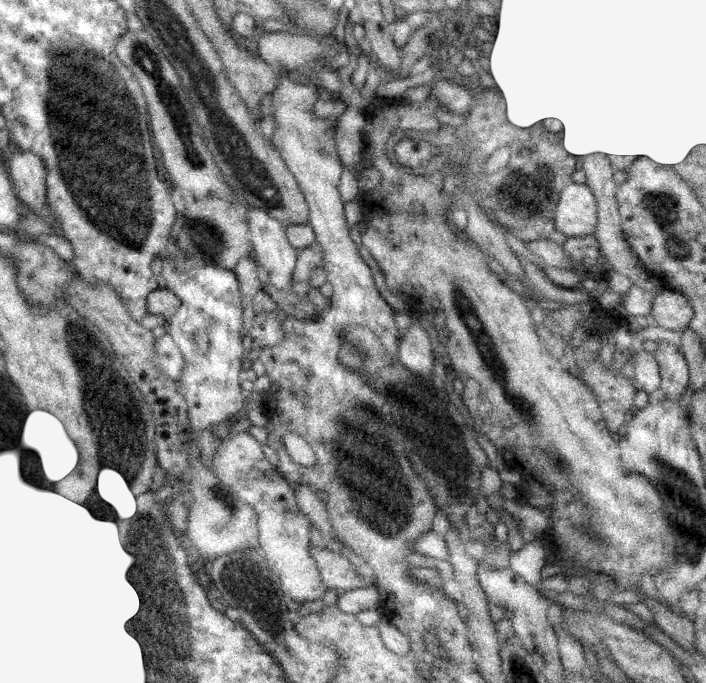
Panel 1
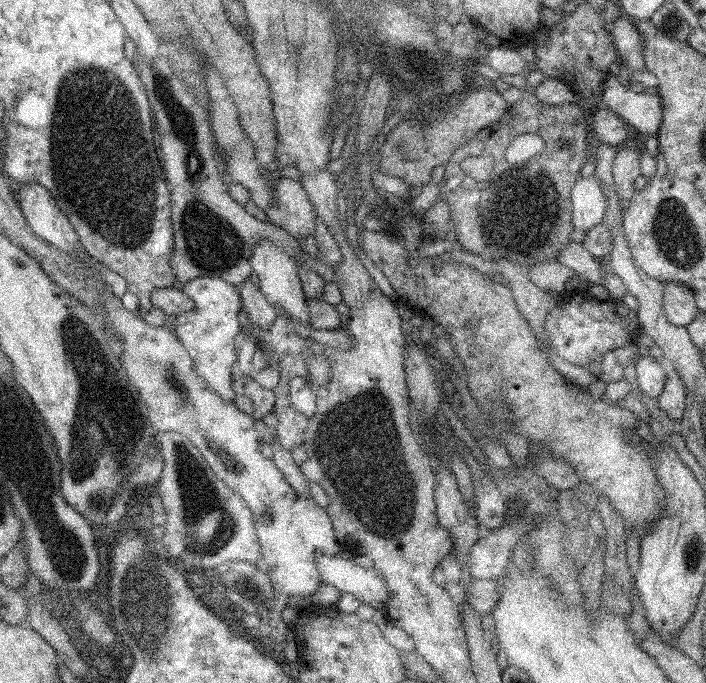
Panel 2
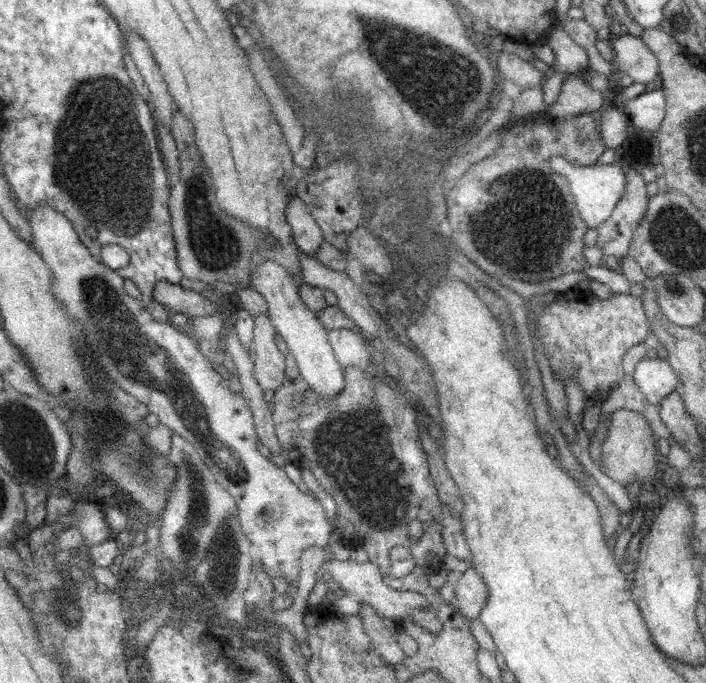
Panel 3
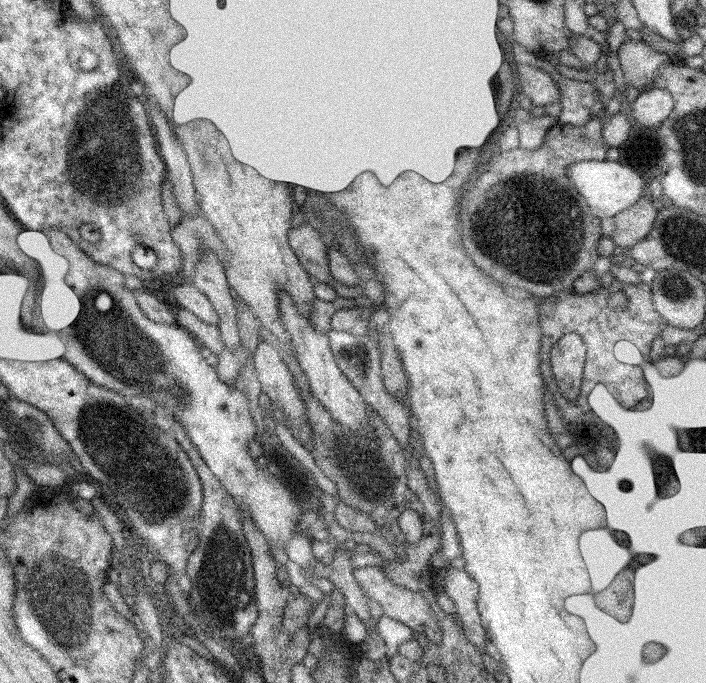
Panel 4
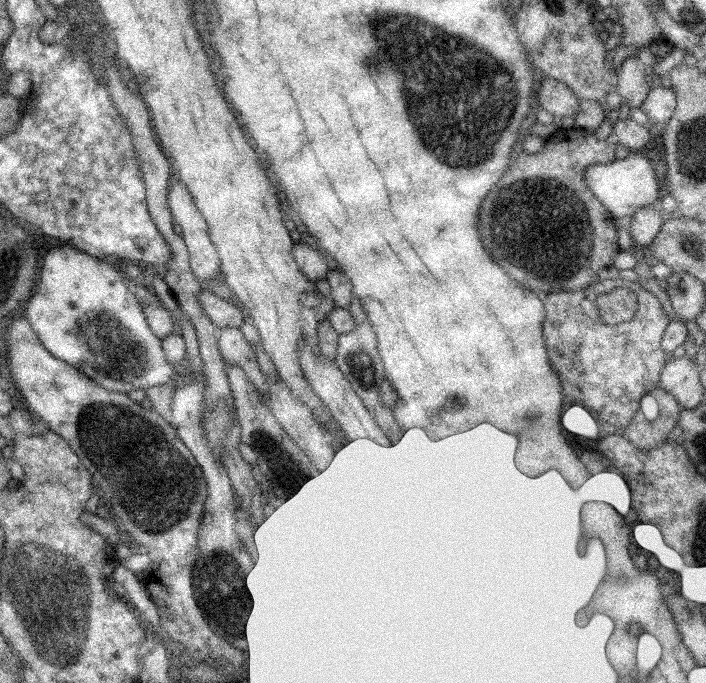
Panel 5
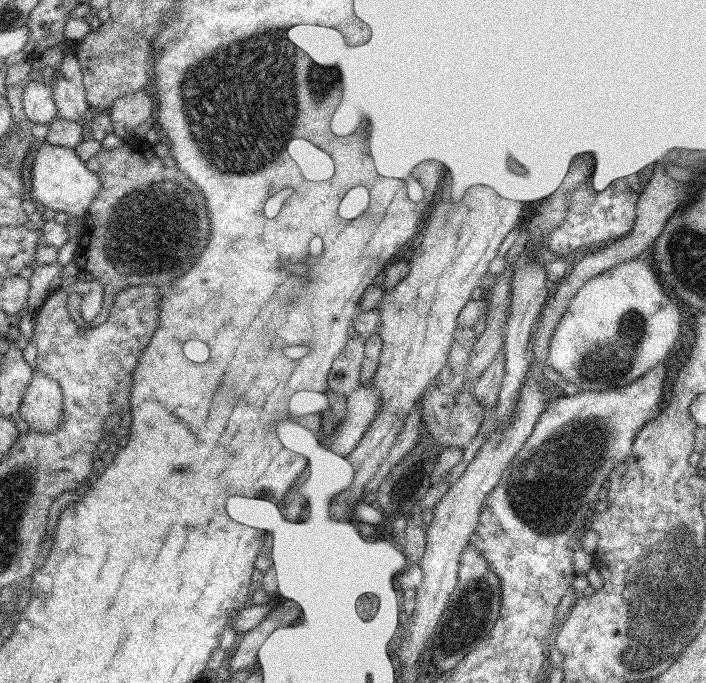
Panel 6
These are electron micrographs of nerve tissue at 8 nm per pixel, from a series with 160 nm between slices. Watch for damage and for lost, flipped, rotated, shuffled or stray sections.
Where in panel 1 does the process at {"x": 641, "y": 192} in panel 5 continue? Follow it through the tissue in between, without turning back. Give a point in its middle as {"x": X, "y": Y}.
{"x": 575, "y": 214}

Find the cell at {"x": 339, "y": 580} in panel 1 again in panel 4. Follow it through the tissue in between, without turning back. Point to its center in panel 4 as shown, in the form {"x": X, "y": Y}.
{"x": 398, "y": 603}

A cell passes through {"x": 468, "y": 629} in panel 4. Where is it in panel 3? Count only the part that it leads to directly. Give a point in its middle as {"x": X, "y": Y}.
{"x": 471, "y": 590}

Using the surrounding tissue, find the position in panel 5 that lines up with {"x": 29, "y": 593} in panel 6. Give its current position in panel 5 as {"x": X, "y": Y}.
{"x": 676, "y": 593}

